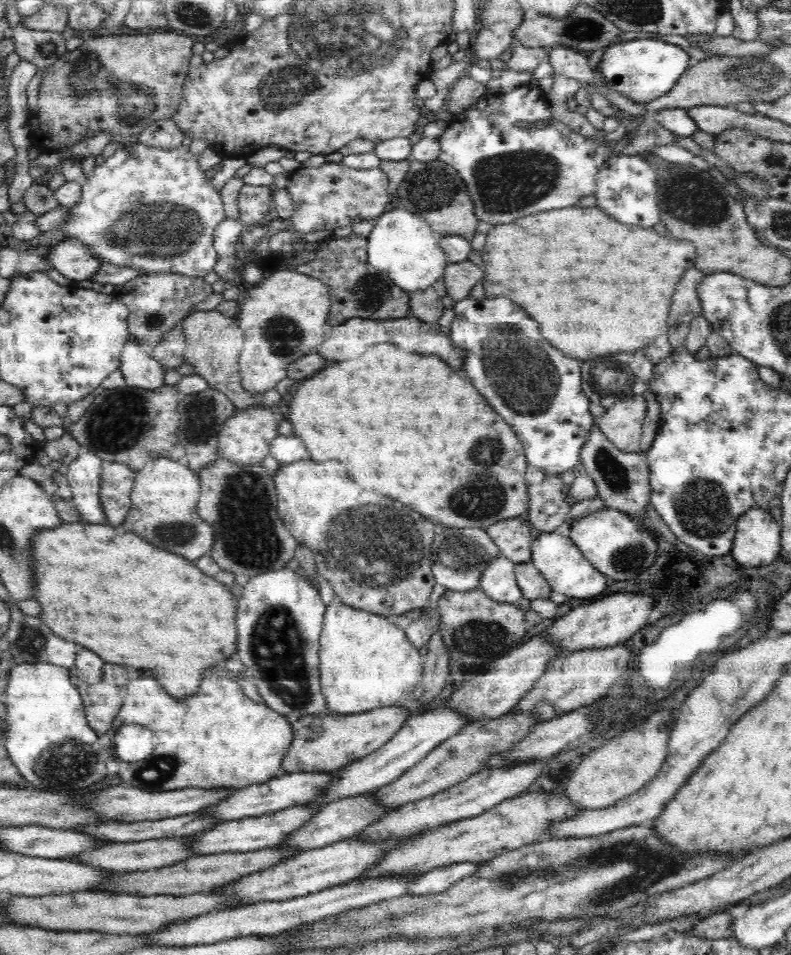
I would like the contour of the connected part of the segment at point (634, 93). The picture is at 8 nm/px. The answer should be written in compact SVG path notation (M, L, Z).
M644 38L621 41L607 47L598 69L606 85L634 102L650 102L672 90L678 79L693 63L678 45L660 39Z

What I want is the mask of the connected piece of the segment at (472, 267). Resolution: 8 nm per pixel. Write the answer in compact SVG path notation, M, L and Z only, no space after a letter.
M470 260L448 264L445 269L443 280L447 295L455 301L470 297L470 290L482 282L484 269Z

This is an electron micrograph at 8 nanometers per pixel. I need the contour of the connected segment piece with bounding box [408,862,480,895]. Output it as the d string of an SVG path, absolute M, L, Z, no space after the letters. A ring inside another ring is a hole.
M459 862L452 863L443 867L429 870L421 875L408 886L412 895L436 894L436 892L444 892L450 886L454 886L460 878L464 876L472 876L478 872L480 863L475 862Z

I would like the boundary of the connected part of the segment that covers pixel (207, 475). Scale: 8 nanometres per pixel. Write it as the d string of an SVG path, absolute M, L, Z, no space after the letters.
M220 458L198 472L201 493L197 513L212 525L211 557L224 572L250 579L264 571L285 568L294 558L299 542L278 516L273 474L260 463L237 466Z

